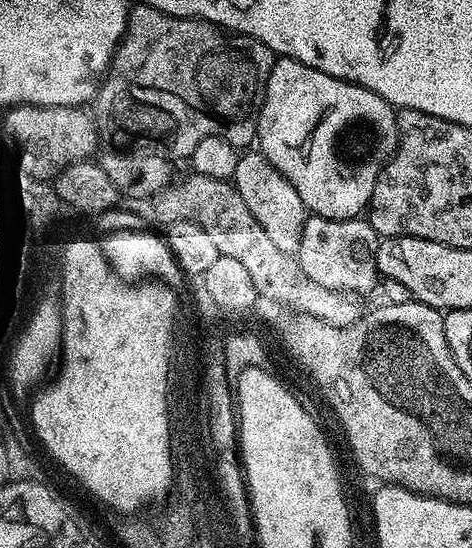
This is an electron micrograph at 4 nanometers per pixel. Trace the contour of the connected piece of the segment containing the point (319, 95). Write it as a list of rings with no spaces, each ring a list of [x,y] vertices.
[[[289,56],[279,57],[270,70],[264,101],[256,118],[258,151],[298,190],[304,207],[314,216],[334,220],[357,219],[372,200],[374,186],[398,142],[397,109],[360,84],[339,80]]]

